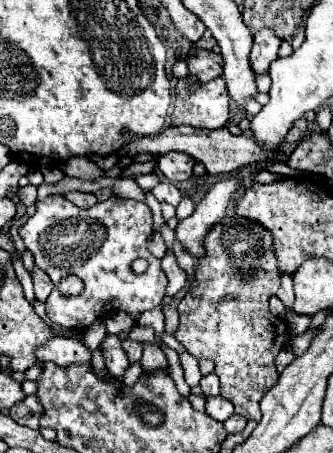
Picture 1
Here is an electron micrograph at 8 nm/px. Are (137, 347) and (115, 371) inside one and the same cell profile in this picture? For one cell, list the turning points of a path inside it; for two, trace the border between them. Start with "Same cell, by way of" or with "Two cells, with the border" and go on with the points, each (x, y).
Two cells, with the border (122, 341), (124, 351), (127, 353), (129, 362), (131, 362), (131, 364)

